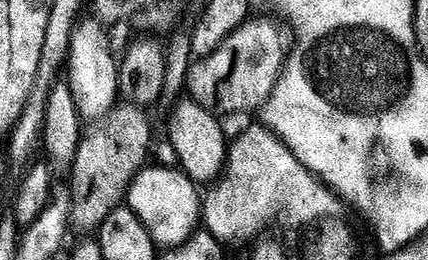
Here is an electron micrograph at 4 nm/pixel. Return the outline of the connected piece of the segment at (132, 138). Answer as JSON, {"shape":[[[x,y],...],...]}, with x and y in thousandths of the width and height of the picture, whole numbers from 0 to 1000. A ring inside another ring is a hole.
{"shape":[[[276,400],[269,404],[266,419],[257,431],[257,450],[245,458],[227,492],[213,496],[220,500],[199,519],[192,542],[182,554],[182,581],[178,585],[178,600],[173,604],[171,638],[161,642],[159,669],[164,669],[164,685],[159,685],[159,712],[164,731],[164,858],[161,865],[168,873],[171,896],[173,885],[182,900],[182,908],[220,908],[227,904],[229,888],[238,881],[238,865],[243,862],[243,846],[252,846],[252,831],[262,831],[262,815],[276,792],[287,788],[297,773],[299,735],[304,712],[313,704],[313,688],[320,685],[322,669],[329,654],[343,635],[341,604],[350,608],[355,592],[355,546],[350,554],[350,469],[341,458],[343,427],[339,419],[325,415],[320,408],[308,408],[301,400]]]}

